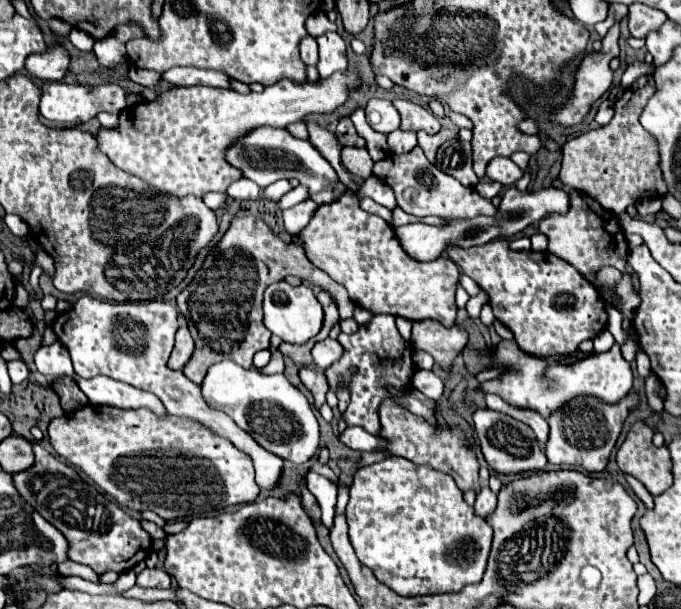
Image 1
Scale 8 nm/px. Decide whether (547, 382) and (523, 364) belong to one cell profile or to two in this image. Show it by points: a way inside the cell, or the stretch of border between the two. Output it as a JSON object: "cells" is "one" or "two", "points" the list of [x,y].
{"cells":"one","points":[[530,381]]}

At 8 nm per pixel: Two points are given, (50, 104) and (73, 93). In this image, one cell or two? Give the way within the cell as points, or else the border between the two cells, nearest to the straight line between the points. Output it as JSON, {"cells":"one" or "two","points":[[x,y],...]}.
{"cells":"one","points":[[62,101]]}

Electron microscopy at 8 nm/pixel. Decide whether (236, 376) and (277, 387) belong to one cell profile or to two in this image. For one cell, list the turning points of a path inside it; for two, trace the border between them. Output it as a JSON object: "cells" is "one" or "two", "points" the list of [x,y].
{"cells":"one","points":[[254,390]]}

